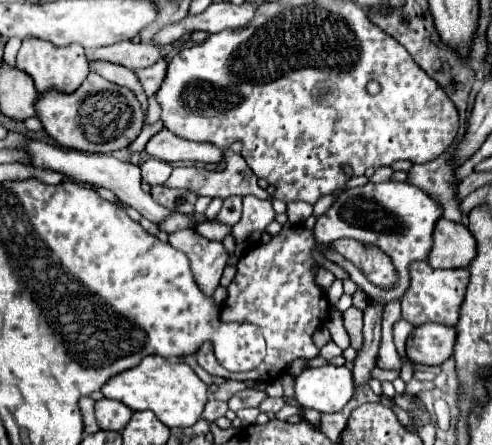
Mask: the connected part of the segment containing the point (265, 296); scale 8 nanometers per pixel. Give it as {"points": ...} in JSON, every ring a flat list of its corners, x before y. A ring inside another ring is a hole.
{"points":[[282,228,278,236,274,236,268,244,254,244,236,264,238,272,228,286,228,298,222,304,220,318,224,322,252,322,262,328,262,334,268,344,268,352,264,358,264,366,252,372,234,374,224,370,212,352,210,344,204,344,196,352,196,362,214,376,230,378,230,380,272,380,278,378,292,360,296,358,316,358,318,348,312,342,312,334,316,328,324,324,328,318,330,304,324,300,324,292,314,282,312,266,316,260,312,258,312,250,318,250,314,236,306,228]]}

